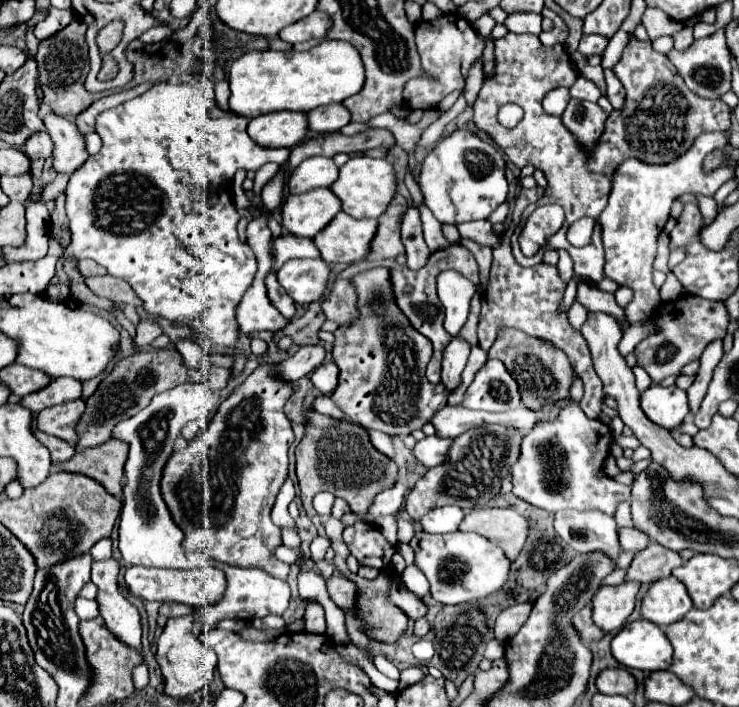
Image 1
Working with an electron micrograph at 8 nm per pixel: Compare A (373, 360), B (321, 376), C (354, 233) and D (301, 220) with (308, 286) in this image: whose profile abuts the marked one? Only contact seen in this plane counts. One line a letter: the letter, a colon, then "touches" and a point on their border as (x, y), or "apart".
A: apart
B: apart
C: touches (323, 260)
D: apart

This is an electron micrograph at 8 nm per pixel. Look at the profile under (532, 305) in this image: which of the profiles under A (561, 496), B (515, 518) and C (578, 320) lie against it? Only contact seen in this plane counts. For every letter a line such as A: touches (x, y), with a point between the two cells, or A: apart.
A: touches (585, 412)
B: apart
C: touches (571, 324)

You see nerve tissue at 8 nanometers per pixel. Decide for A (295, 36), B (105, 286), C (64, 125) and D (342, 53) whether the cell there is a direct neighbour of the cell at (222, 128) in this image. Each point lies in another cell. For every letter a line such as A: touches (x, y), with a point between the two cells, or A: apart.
A: apart
B: touches (129, 286)
C: touches (80, 166)
D: touches (239, 115)

